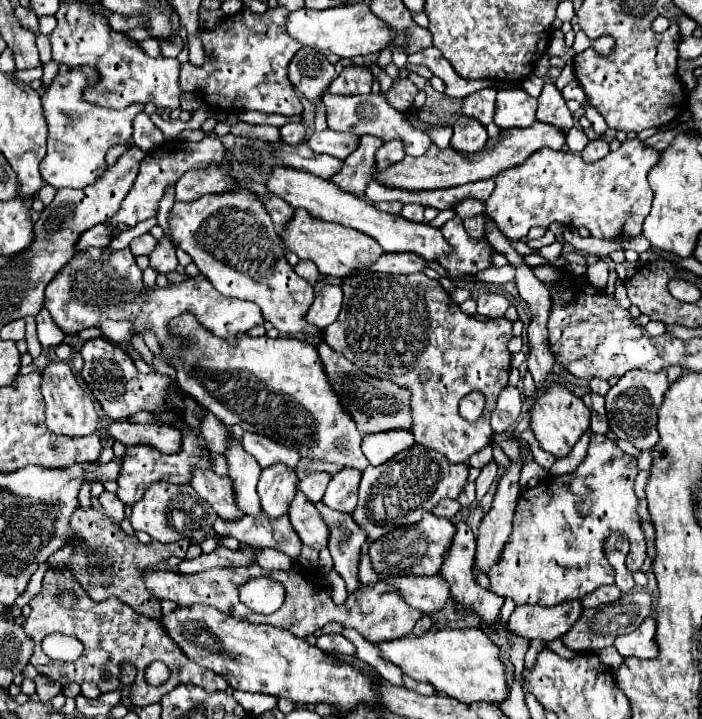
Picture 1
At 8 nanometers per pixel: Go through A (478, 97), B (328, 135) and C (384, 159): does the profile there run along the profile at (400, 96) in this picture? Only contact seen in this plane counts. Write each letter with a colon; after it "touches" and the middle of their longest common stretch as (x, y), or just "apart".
A: apart
B: apart
C: apart

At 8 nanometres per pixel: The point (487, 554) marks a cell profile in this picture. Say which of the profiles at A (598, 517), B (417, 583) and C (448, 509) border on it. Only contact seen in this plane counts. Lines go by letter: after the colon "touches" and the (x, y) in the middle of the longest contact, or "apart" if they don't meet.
A: touches (509, 534)
B: apart
C: apart

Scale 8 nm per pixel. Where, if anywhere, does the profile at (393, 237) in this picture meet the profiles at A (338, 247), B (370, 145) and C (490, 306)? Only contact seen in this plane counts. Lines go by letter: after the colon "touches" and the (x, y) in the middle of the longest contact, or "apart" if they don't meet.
A: touches (343, 225)
B: touches (344, 191)
C: apart

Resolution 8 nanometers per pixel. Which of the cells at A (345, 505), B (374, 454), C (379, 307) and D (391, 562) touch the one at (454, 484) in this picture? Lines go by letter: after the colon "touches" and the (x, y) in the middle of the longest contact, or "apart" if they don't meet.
A: touches (358, 492)
B: touches (393, 456)
C: touches (442, 454)
D: touches (402, 526)

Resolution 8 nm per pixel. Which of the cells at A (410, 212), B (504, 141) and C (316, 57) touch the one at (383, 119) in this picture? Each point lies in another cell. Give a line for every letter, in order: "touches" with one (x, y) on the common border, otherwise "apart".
A: apart
B: touches (420, 155)
C: touches (325, 109)

